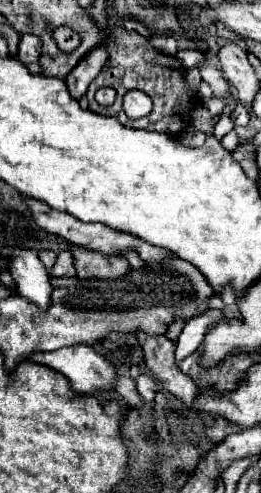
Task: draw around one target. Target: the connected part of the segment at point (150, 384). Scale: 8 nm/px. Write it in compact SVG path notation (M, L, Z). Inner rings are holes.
M139 374L135 378L135 384L137 384L137 392L141 394L143 400L153 400L155 398L155 392L157 392L157 380L153 376L147 376L147 374Z

